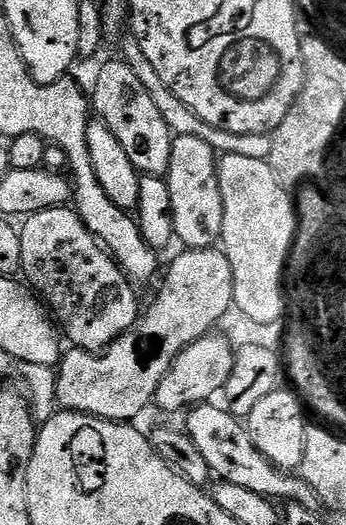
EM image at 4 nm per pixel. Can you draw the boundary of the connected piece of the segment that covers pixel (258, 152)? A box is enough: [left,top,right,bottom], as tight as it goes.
[121,36,272,160]

